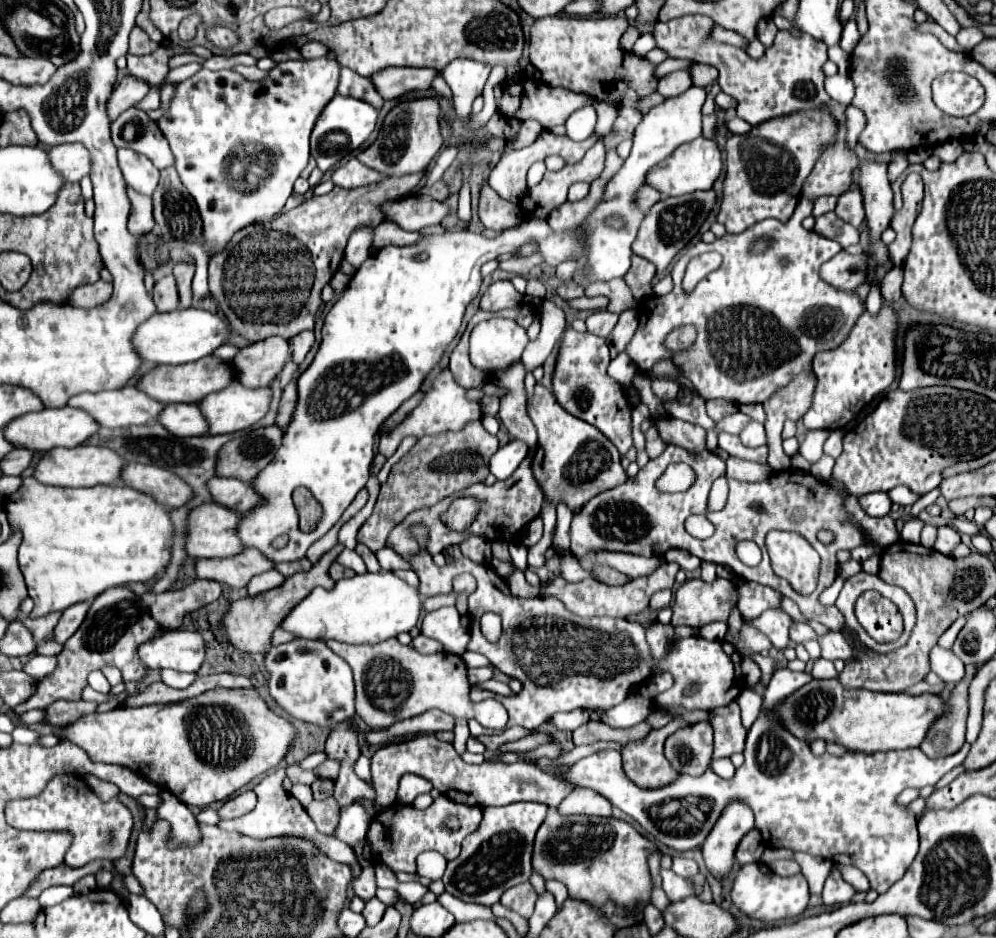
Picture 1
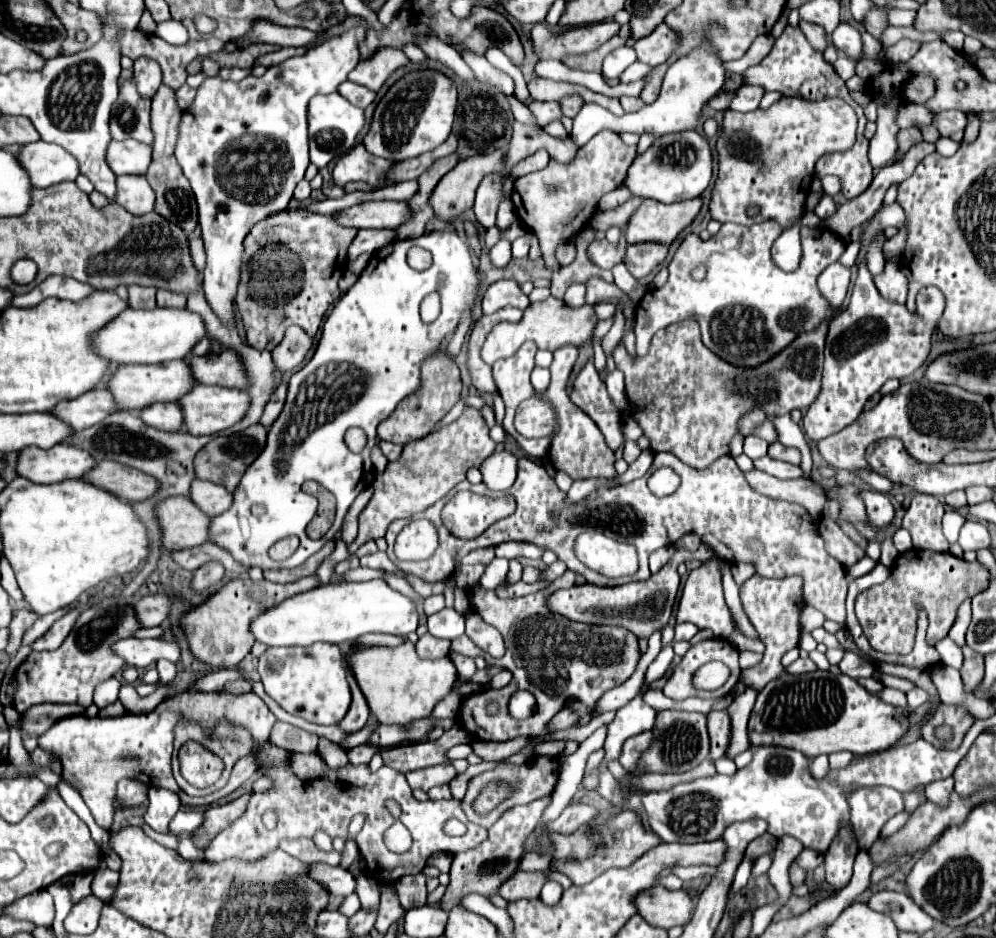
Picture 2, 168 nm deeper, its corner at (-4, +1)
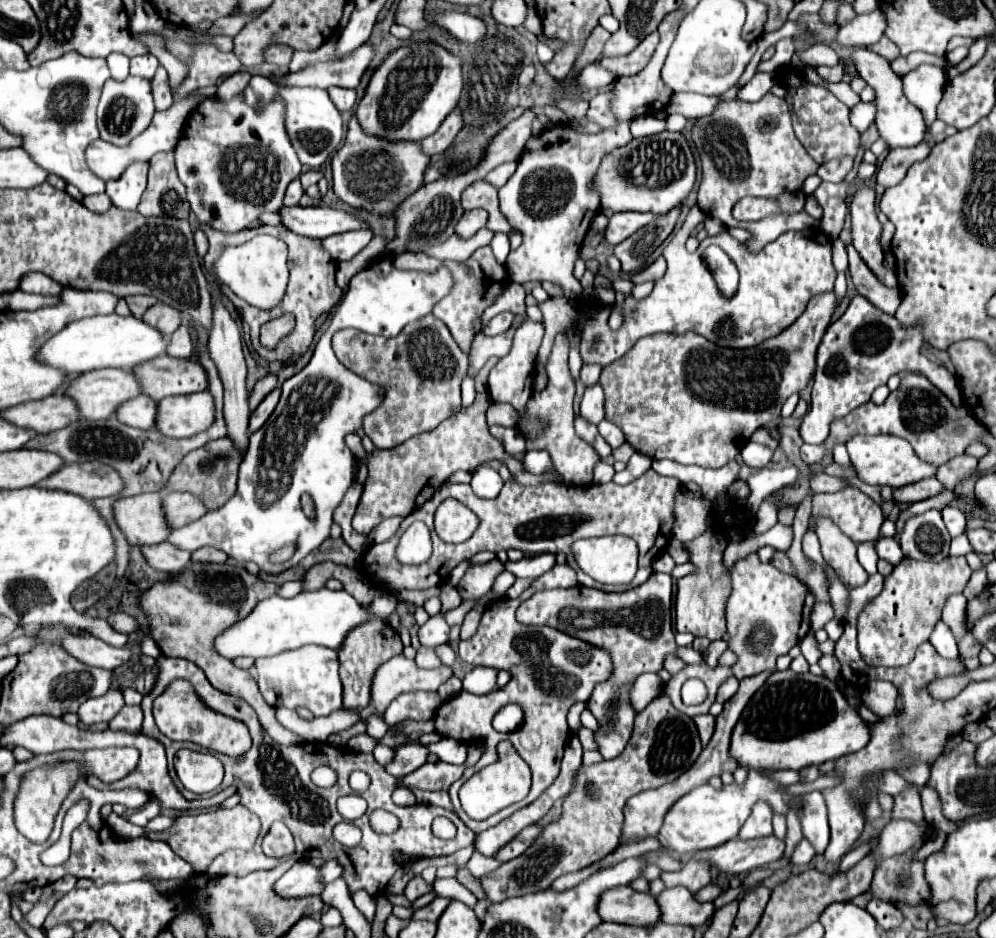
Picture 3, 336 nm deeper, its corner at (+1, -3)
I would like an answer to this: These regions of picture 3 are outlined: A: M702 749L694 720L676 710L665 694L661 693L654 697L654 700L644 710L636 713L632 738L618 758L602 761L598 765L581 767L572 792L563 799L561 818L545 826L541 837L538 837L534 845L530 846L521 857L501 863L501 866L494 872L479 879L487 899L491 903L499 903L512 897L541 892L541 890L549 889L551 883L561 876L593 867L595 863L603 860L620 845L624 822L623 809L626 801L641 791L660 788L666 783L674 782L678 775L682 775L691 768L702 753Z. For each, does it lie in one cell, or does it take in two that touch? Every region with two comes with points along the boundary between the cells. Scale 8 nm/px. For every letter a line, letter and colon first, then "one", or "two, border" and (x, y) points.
A: one

